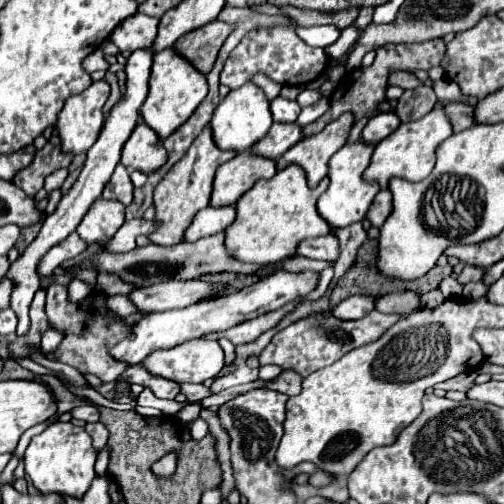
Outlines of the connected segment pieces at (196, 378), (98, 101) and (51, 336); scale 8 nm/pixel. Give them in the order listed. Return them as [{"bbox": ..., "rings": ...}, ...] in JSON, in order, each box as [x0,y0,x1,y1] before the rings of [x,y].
[{"bbox":[144,339,224,383],"rings":[[[192,339],[166,351],[154,351],[144,365],[152,375],[176,383],[204,383],[224,367],[224,351],[216,341]]]},{"bbox":[58,81,110,155],"rings":[[[94,81],[86,91],[70,97],[64,109],[58,113],[58,131],[62,137],[62,149],[80,155],[88,151],[104,125],[102,107],[110,97],[110,85],[102,81]]]},{"bbox":[41,329,63,354],"rings":[[[49,329],[45,333],[43,333],[41,337],[41,348],[44,354],[53,354],[60,342],[62,341],[62,339],[63,334],[53,329]]]}]

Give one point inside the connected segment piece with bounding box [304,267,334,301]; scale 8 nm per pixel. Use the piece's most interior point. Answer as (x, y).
(325, 276)

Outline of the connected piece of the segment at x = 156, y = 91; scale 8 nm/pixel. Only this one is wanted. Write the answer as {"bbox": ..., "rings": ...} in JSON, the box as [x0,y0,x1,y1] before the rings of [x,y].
{"bbox":[140,47,208,139],"rings":[[[172,47],[154,53],[150,74],[150,91],[140,107],[140,115],[144,123],[158,133],[160,139],[166,139],[176,127],[180,127],[192,113],[194,109],[202,103],[202,99],[208,95],[208,83],[206,77],[188,63],[182,55],[178,55]]]}

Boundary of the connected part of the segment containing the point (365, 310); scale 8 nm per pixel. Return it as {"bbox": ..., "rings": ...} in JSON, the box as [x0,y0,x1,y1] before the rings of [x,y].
{"bbox":[332,297,374,319],"rings":[[[350,297],[344,299],[340,305],[336,305],[332,309],[332,315],[336,315],[338,319],[360,319],[364,315],[368,315],[374,309],[374,299],[372,297]]]}

